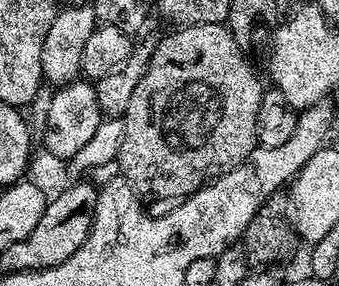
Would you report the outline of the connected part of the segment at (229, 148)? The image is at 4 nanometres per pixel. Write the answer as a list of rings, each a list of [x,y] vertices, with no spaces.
[[[189,24],[187,26],[177,27],[176,32],[172,32],[169,36],[159,37],[156,40],[156,49],[154,50],[154,54],[150,58],[150,66],[146,66],[146,72],[142,74],[142,82],[138,82],[138,86],[134,86],[134,94],[130,98],[130,106],[126,106],[126,114],[122,117],[124,121],[124,129],[122,130],[122,146],[120,147],[120,155],[118,157],[118,165],[120,164],[120,172],[119,175],[123,177],[123,179],[127,180],[129,184],[132,185],[133,189],[137,193],[145,192],[148,196],[157,196],[160,200],[172,200],[168,202],[176,202],[181,198],[190,196],[192,193],[197,192],[200,188],[203,188],[205,184],[216,179],[217,176],[224,176],[230,170],[234,170],[240,165],[243,160],[251,154],[252,149],[257,147],[256,143],[256,115],[258,114],[258,110],[260,109],[260,104],[264,100],[264,93],[266,91],[265,85],[260,85],[260,80],[258,77],[252,73],[252,68],[248,65],[248,60],[246,57],[245,49],[241,48],[240,43],[236,41],[235,38],[232,37],[231,32],[228,31],[227,27],[224,24]]]

